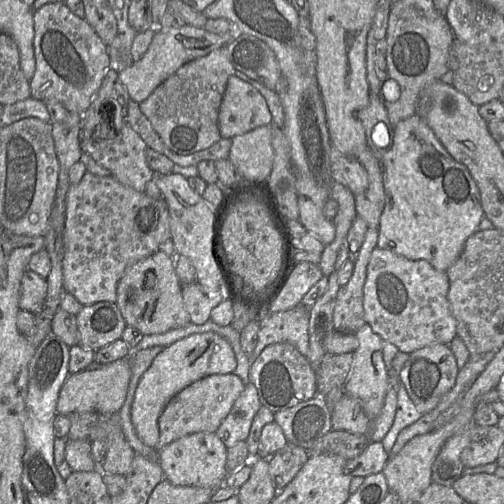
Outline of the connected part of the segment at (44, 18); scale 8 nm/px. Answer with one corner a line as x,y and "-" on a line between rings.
65,2
45,4
34,10
33,14
35,72
29,81
31,97
41,101
55,99
69,112
83,114
99,90
105,72
112,66
108,46
85,19
76,16
69,10

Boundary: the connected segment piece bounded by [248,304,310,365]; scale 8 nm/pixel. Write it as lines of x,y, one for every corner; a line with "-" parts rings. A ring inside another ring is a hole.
302,304
282,312
263,313
258,332
258,341
250,360
250,365
261,352
275,343
289,343
303,356
309,353
309,320
310,308

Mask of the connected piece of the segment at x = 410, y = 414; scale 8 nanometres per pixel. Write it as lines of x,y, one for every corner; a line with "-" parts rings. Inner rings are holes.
400,381
397,393
395,418
390,430
381,441
388,454
392,450
400,432
415,423
421,418
421,416
422,414
417,410
416,406
410,399
405,386

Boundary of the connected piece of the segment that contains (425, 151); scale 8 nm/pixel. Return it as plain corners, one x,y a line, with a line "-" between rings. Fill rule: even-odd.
418,113
393,127
393,139
381,161
385,206
378,226
377,246
409,260
426,260
445,272
463,251
466,240
476,231
484,216
480,192
468,168
456,161

